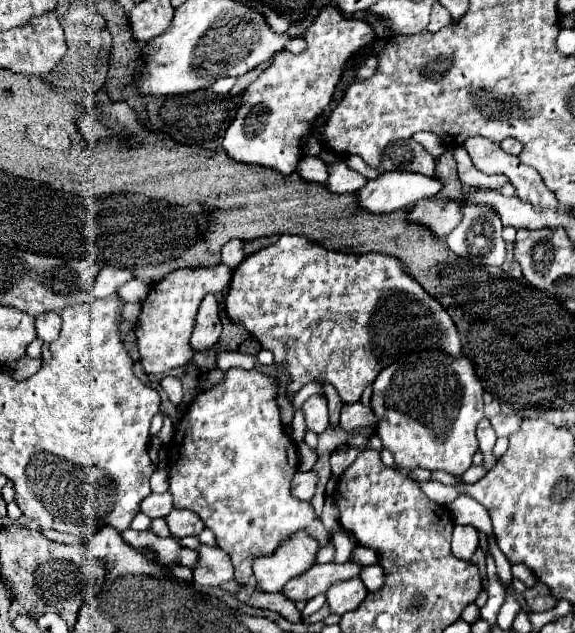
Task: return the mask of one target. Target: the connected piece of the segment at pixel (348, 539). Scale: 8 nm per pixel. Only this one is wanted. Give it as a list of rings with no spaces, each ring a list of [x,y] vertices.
[[[339,529],[331,536],[335,547],[334,562],[344,563],[349,559],[351,552],[357,546],[354,536],[343,529]]]

